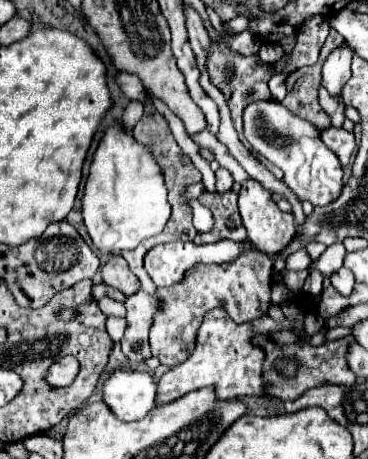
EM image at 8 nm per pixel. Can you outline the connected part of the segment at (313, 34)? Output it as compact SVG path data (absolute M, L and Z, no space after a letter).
M310 16L312 20L306 20L302 30L298 30L298 40L292 52L290 68L284 68L282 72L288 74L300 66L312 66L319 58L320 50L329 34L330 26L327 18L323 16Z

